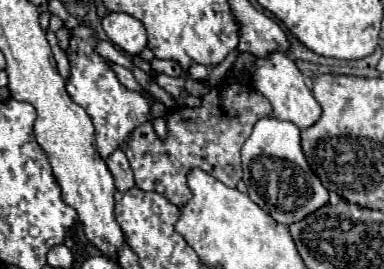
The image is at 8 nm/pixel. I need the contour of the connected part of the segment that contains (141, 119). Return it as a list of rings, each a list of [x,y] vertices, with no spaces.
[[[80,23],[76,29],[72,29],[70,47],[66,49],[66,57],[70,61],[70,77],[66,79],[66,91],[72,101],[90,115],[96,131],[96,149],[102,159],[108,159],[118,147],[122,147],[132,129],[150,119],[150,103],[140,93],[128,91],[118,81],[116,73],[112,73],[112,67],[108,65],[108,59],[96,53],[96,45],[98,37],[90,25]]]

